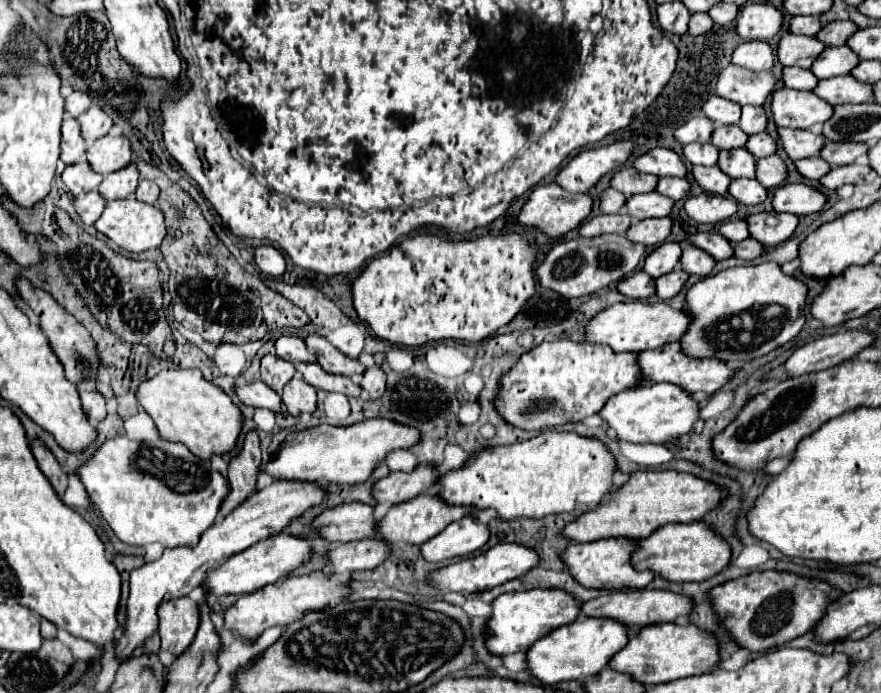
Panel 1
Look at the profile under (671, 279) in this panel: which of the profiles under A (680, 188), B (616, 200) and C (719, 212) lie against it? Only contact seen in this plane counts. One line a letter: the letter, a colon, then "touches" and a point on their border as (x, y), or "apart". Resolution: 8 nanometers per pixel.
A: apart
B: apart
C: apart

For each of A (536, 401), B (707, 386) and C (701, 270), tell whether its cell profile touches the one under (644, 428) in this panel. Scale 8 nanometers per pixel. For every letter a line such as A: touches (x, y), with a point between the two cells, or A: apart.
A: touches (618, 393)
B: touches (669, 383)
C: apart

